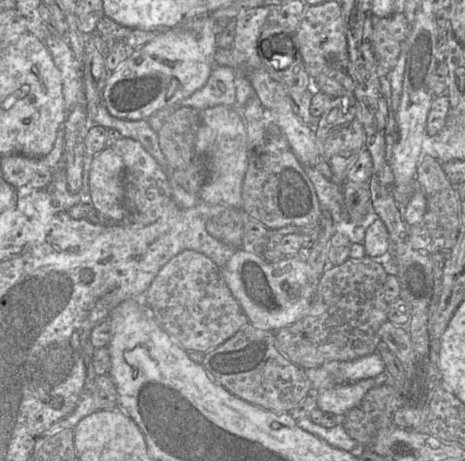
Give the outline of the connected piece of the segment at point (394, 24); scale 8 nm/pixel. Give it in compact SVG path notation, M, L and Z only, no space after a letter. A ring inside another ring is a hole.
M403 13L380 18L373 27L372 47L379 65L391 70L397 63L401 44L409 33L409 25Z

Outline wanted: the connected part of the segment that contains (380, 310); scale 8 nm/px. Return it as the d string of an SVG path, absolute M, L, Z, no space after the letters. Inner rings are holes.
M366 255L361 259L348 258L337 266L328 266L318 281L314 299L306 315L275 332L278 351L302 369L321 367L331 361L353 361L377 353L382 344L379 329L388 321L388 304L383 296L387 275L381 264Z

